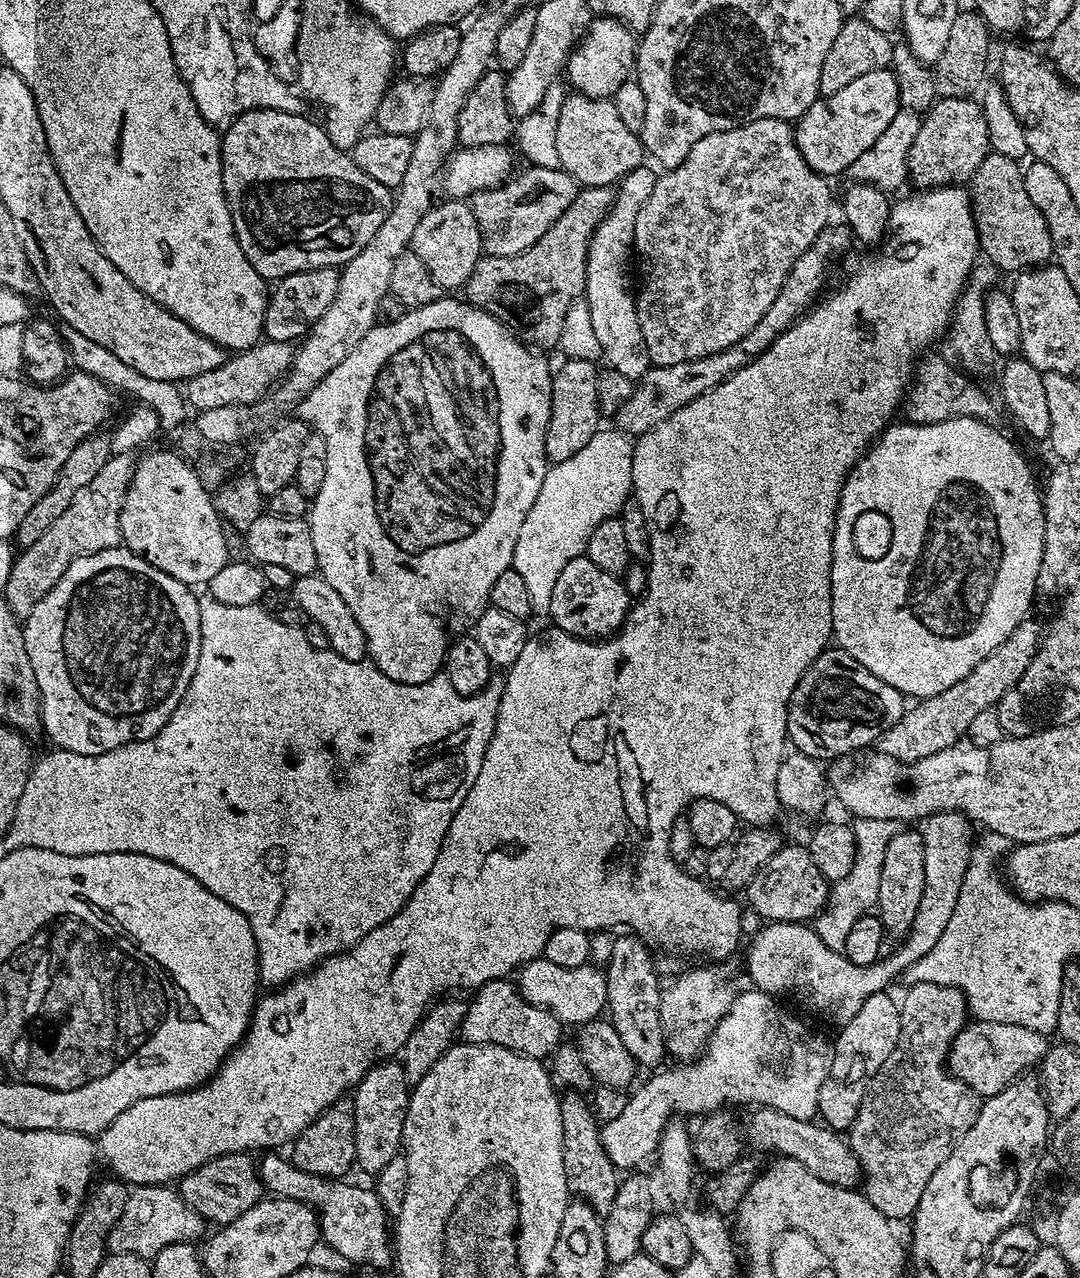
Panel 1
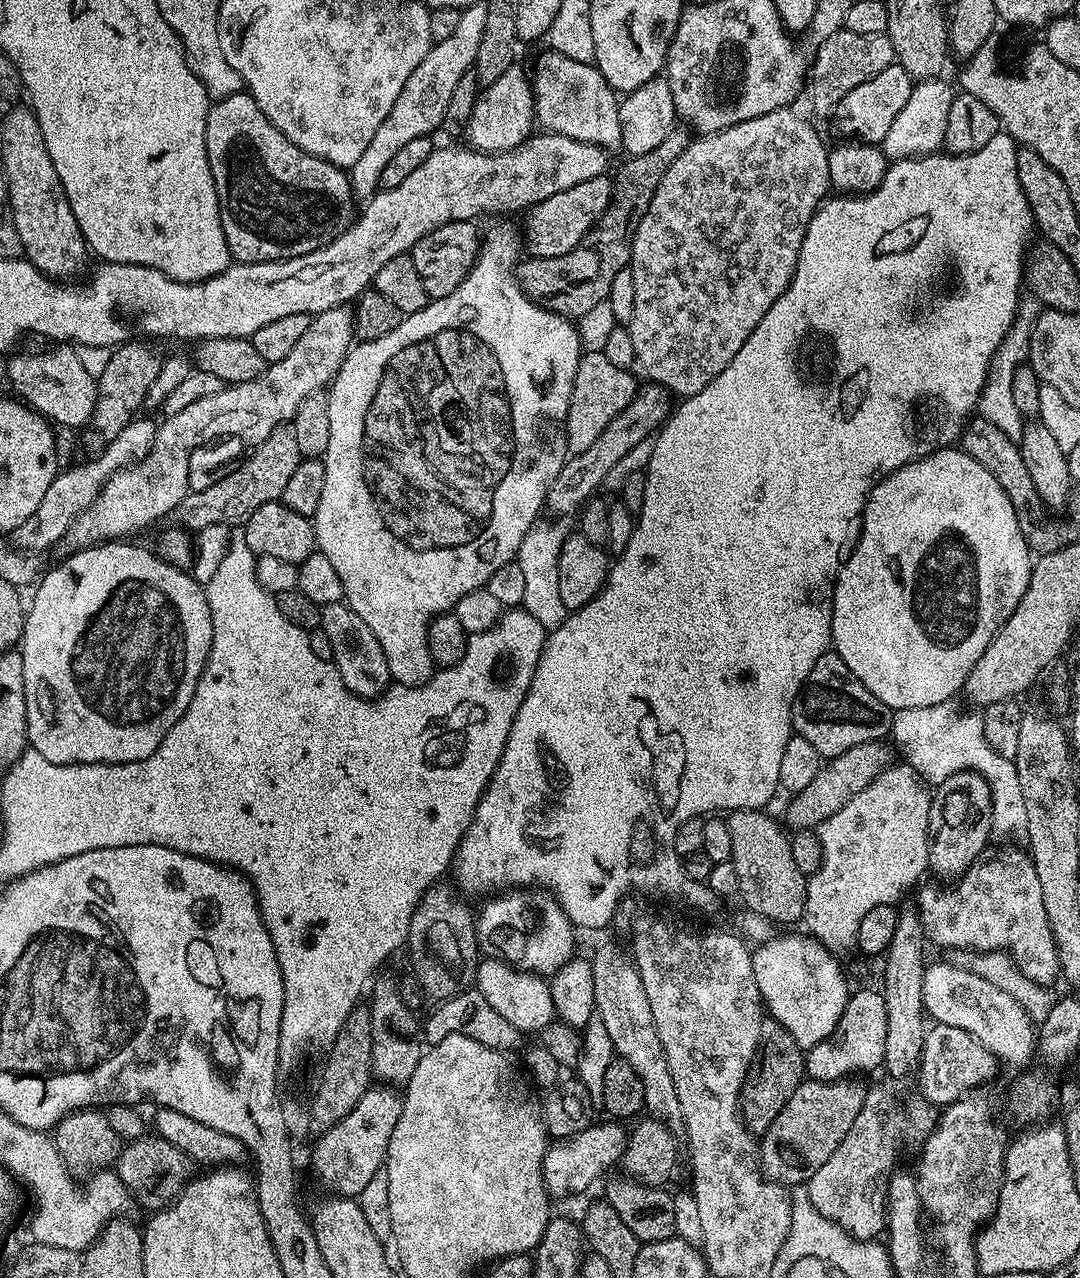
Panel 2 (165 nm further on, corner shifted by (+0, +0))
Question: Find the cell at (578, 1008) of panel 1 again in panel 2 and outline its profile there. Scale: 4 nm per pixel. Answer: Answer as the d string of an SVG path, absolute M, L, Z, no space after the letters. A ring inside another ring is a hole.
M498 958L477 965L474 982L490 1006L521 1033L541 1033L555 1019L555 995L551 985L535 973L523 972Z

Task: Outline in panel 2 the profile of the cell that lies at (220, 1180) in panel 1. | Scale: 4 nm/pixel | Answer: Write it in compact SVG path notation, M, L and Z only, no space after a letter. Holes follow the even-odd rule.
M141 1138L125 1143L120 1150L120 1157L116 1159L114 1171L116 1177L127 1186L129 1192L132 1193L135 1203L140 1204L144 1208L152 1208L151 1210L163 1210L175 1201L176 1197L184 1191L185 1184L193 1179L194 1169L193 1161L182 1150L172 1148L168 1142L159 1138Z

